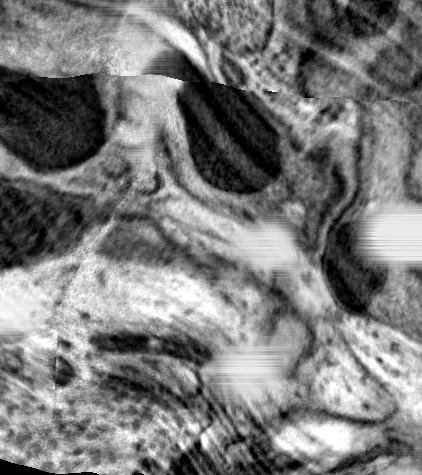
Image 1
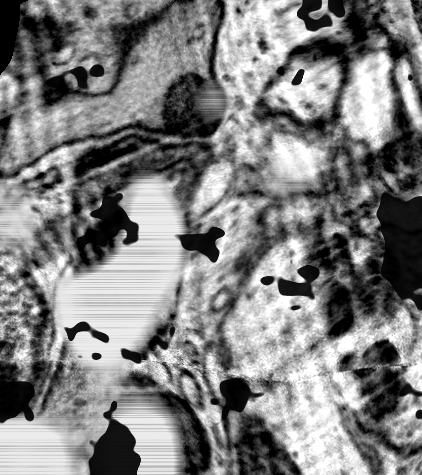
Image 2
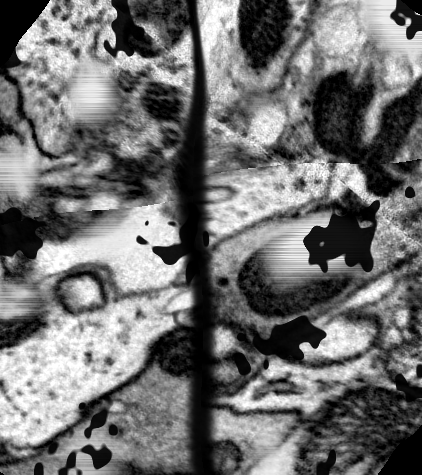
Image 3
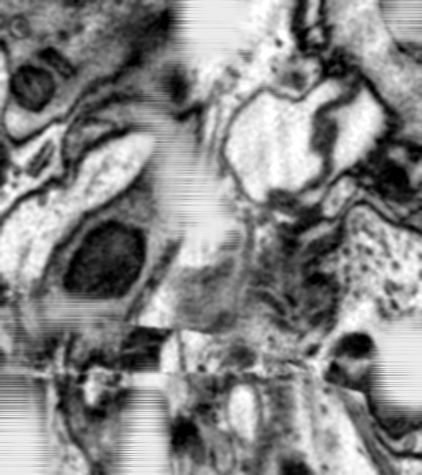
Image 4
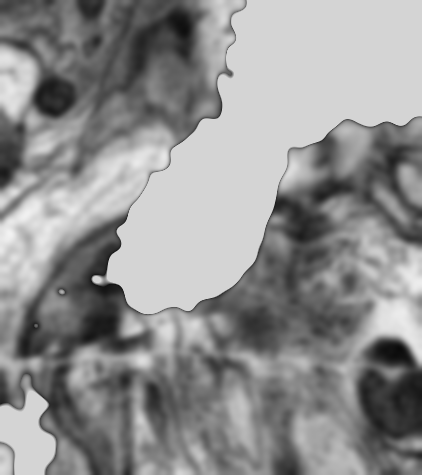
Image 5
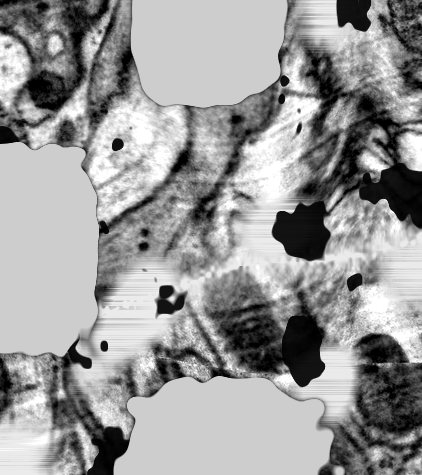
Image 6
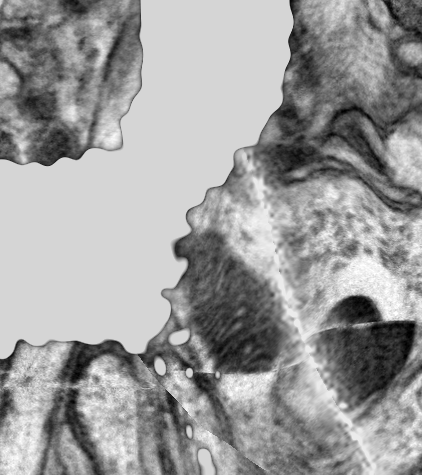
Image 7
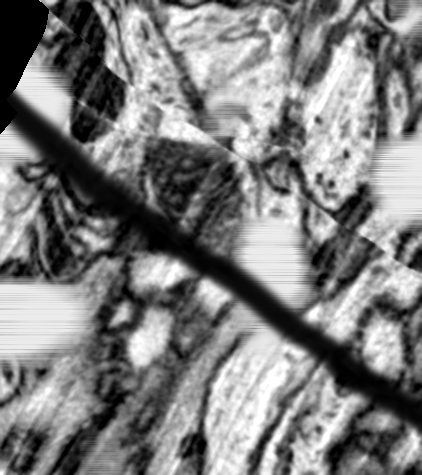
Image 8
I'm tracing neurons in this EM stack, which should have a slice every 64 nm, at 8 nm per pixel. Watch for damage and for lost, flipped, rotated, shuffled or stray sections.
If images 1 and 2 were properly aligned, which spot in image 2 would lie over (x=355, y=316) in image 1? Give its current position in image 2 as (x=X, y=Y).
(x=228, y=91)

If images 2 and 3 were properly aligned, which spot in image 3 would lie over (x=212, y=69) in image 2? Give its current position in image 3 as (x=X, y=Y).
(x=131, y=368)

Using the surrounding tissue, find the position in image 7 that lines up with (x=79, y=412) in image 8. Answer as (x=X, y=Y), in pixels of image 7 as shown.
(x=301, y=3)

